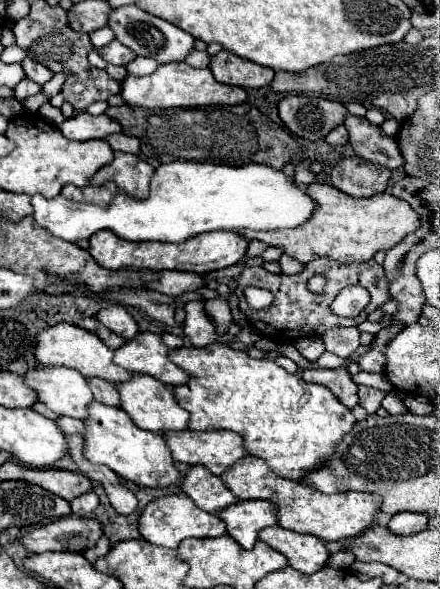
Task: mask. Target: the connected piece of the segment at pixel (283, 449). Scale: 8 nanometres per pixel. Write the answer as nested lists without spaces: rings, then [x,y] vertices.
[[[210,343],[206,347],[178,347],[172,349],[168,357],[174,365],[188,373],[186,385],[170,387],[178,405],[190,413],[188,429],[228,429],[238,433],[244,439],[244,449],[248,449],[246,453],[264,459],[268,467],[280,477],[302,481],[306,473],[318,469],[332,455],[336,441],[340,441],[340,437],[344,437],[344,433],[348,433],[348,429],[352,429],[356,423],[352,411],[344,409],[330,389],[306,383],[300,375],[290,375],[274,361],[254,359],[246,351],[232,349],[226,343]]]

